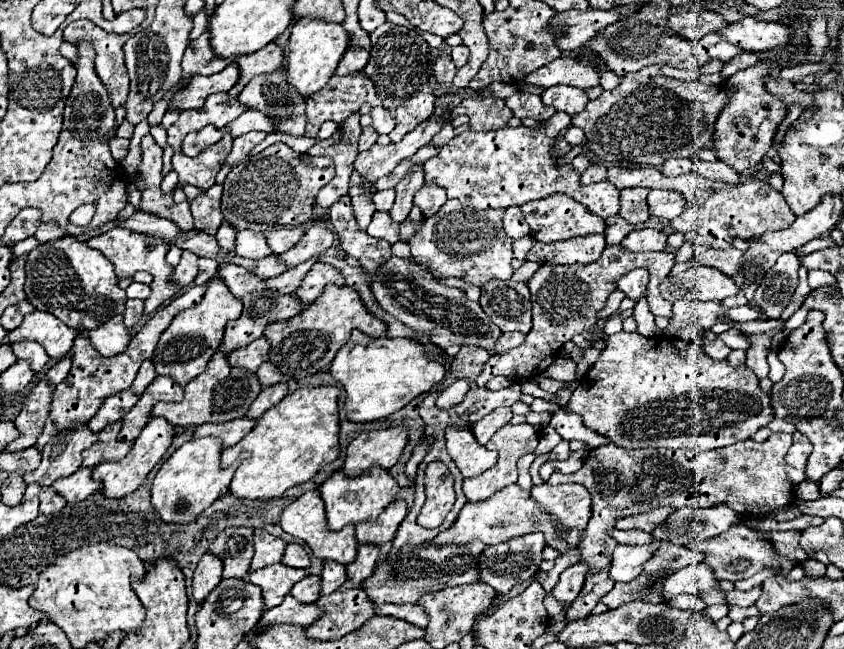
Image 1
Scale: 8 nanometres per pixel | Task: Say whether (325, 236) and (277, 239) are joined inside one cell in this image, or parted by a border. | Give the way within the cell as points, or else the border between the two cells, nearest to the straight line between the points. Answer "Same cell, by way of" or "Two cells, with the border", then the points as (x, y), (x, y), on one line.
Two cells, with the border (276, 255), (284, 254), (285, 252), (288, 252), (291, 248), (293, 248), (293, 246), (295, 246), (295, 244), (299, 242), (300, 235), (302, 232)

